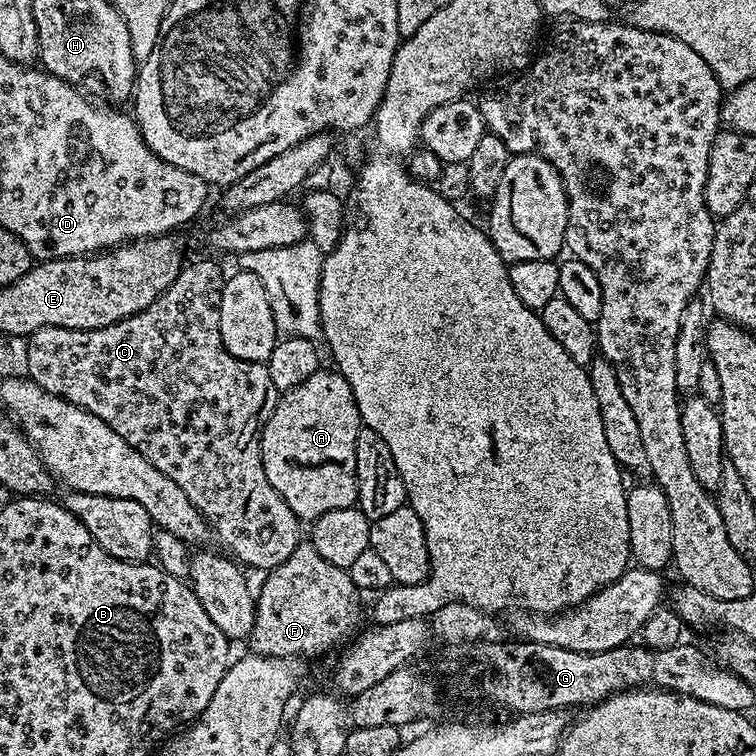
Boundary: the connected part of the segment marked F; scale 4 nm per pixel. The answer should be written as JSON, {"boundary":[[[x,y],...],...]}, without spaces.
{"boundary":[[[301,542],[276,568],[267,573],[256,597],[256,624],[251,651],[264,656],[311,658],[336,648],[360,624],[360,596],[348,569],[326,562],[311,542]]]}

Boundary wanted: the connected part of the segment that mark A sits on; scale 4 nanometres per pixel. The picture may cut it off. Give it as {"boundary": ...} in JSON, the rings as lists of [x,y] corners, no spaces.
{"boundary":[[[321,370],[314,374],[310,374],[310,378],[306,378],[306,382],[302,382],[302,386],[294,386],[294,390],[283,393],[283,395],[277,399],[274,414],[270,414],[270,418],[264,424],[264,429],[260,435],[262,466],[266,470],[266,478],[270,478],[270,486],[274,486],[274,490],[278,490],[278,494],[282,494],[282,498],[286,502],[286,506],[290,506],[290,510],[294,510],[294,514],[300,517],[301,521],[311,522],[330,510],[350,508],[357,503],[356,443],[358,442],[358,434],[360,433],[361,427],[362,421],[360,418],[360,411],[354,402],[354,394],[350,390],[350,382],[346,382],[346,378],[341,372],[335,370],[329,370],[329,372],[327,372],[327,370]]]}

